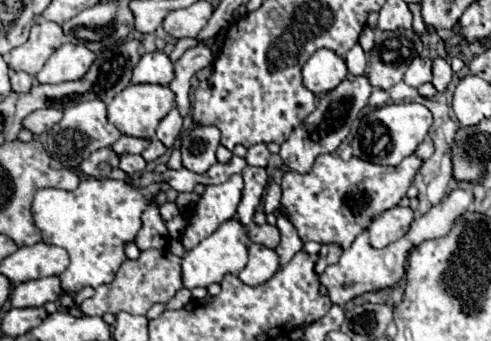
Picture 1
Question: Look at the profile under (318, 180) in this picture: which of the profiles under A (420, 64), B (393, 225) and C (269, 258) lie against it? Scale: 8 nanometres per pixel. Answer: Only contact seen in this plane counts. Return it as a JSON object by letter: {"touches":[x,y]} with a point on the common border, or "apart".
{"A":"apart","B":{"touches":[381,213]},"C":"apart"}

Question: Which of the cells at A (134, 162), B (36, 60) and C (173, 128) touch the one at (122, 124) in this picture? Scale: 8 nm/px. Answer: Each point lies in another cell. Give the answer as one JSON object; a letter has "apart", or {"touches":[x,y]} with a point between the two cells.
{"A":"apart","B":"apart","C":{"touches":[161,120]}}

